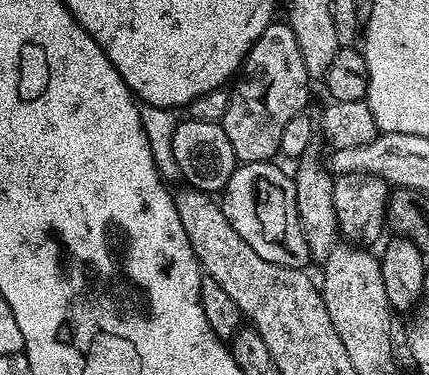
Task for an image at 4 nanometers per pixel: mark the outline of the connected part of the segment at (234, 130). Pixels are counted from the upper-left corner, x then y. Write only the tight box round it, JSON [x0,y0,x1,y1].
[220,20,312,162]

